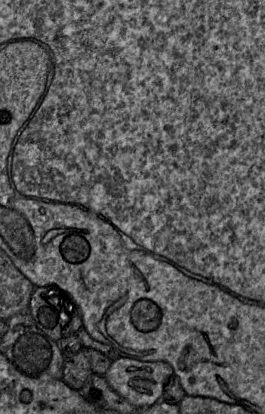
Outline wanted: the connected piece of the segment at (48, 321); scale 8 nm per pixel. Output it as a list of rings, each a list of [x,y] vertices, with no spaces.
[[[56,286],[35,287],[30,298],[29,312],[39,330],[54,341],[75,333],[83,326],[82,315],[74,305],[74,310],[64,307],[65,294]]]

